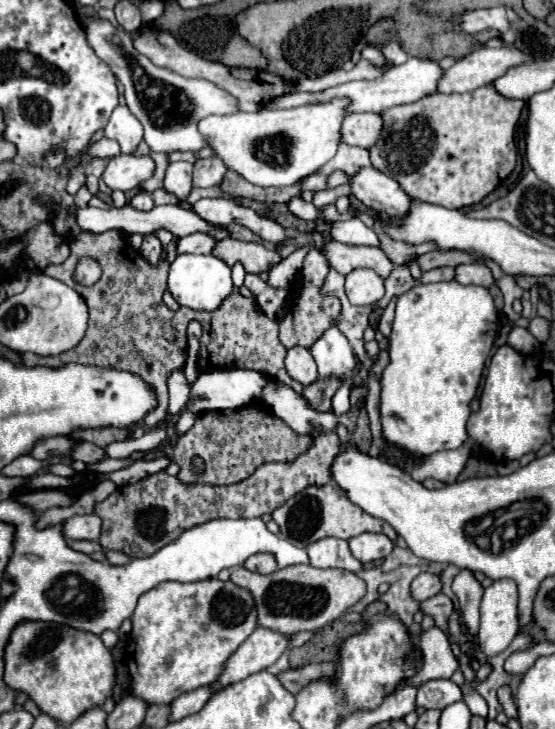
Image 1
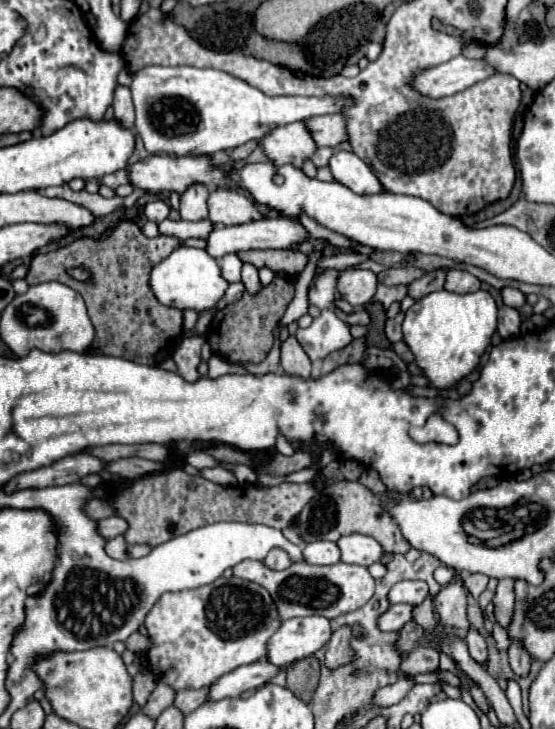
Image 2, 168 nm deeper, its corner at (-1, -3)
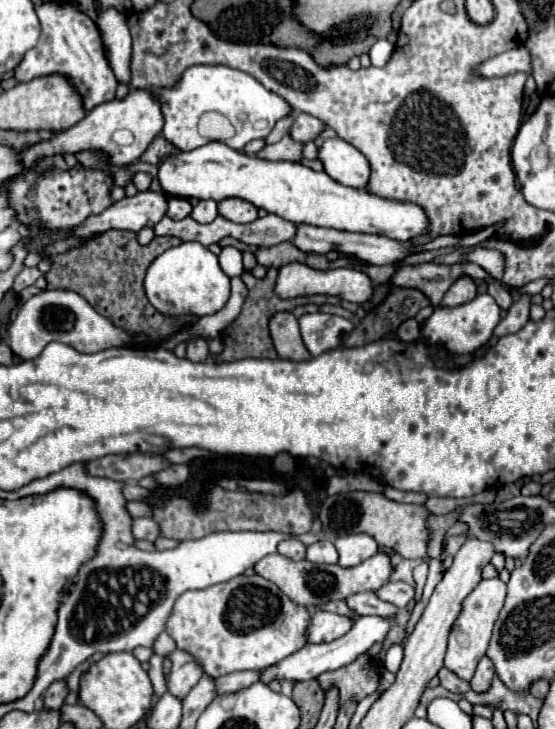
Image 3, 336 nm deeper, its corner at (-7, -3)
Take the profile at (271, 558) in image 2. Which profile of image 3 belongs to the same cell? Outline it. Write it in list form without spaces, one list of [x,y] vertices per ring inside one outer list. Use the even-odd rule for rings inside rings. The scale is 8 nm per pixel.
[[[283,540],[279,546],[277,546],[277,552],[291,558],[291,560],[303,560],[305,558],[305,550],[307,546],[299,540]]]

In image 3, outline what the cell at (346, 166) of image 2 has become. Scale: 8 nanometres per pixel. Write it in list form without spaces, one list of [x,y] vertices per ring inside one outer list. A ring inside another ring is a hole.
[[[327,138],[317,152],[317,160],[335,182],[351,188],[367,186],[369,162],[355,146],[341,138]]]

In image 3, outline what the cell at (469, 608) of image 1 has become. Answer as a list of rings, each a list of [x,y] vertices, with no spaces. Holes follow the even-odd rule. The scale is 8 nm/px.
[[[483,656],[477,670],[475,670],[475,676],[471,678],[471,690],[473,692],[487,692],[491,688],[493,676],[495,676],[493,664],[491,664],[491,660],[487,656]]]

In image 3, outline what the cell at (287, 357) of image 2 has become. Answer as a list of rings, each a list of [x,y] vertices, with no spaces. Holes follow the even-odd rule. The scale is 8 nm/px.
[[[279,312],[269,320],[271,338],[279,358],[285,360],[309,360],[311,354],[303,346],[297,318],[291,312]]]

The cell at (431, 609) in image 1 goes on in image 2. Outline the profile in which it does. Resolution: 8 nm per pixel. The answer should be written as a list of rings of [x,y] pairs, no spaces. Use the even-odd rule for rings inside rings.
[[[393,604],[381,618],[379,618],[379,628],[381,630],[401,630],[407,622],[413,618],[413,608],[411,604]]]

